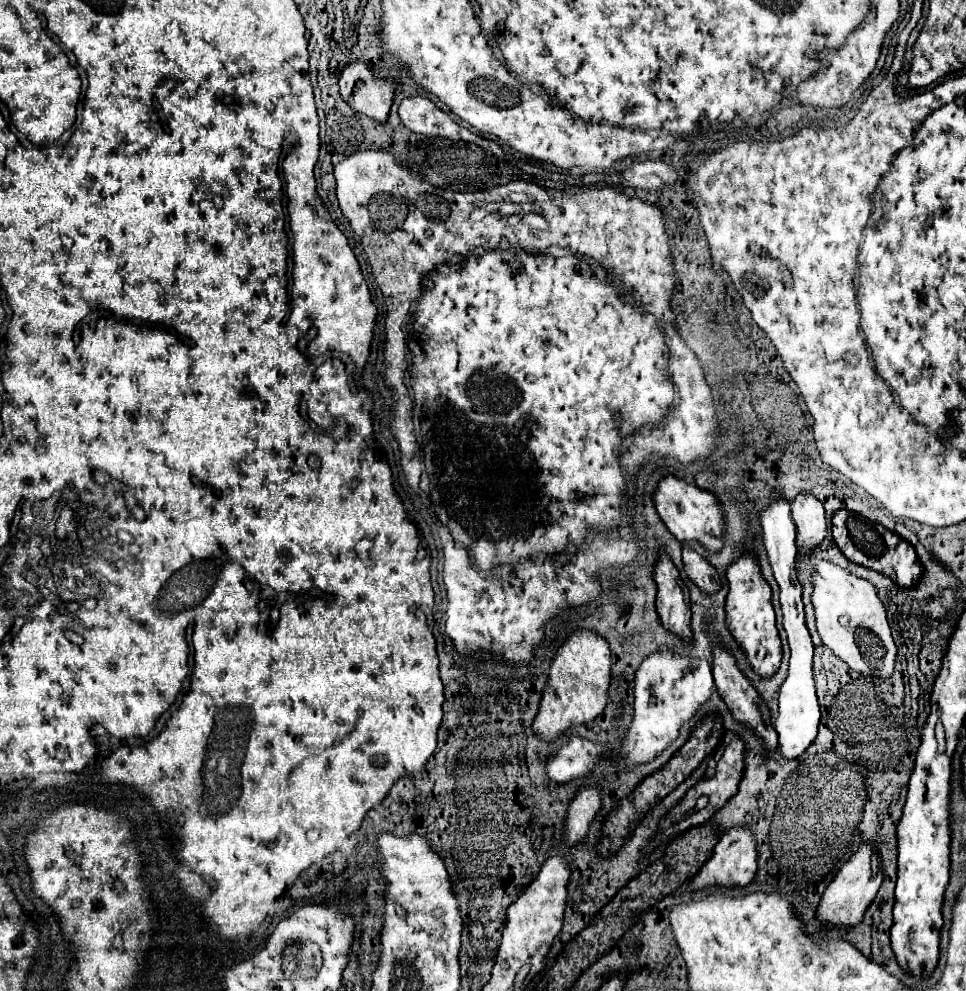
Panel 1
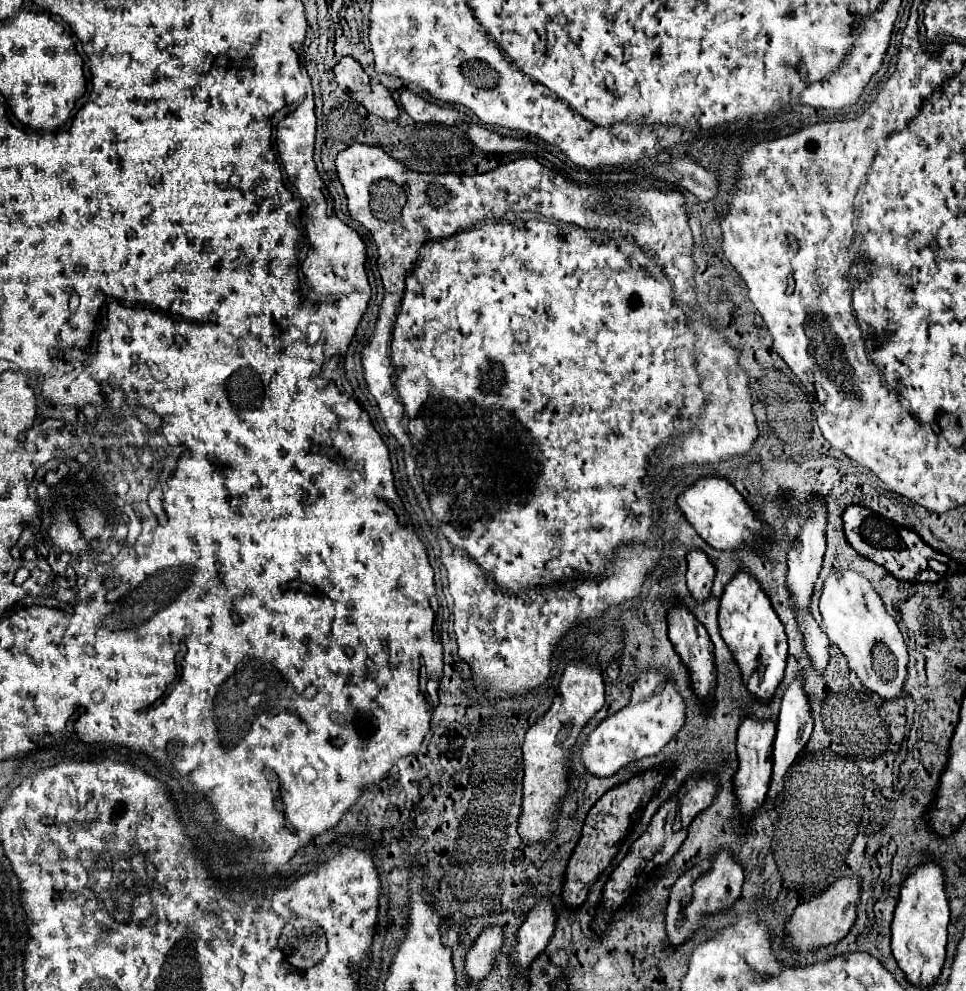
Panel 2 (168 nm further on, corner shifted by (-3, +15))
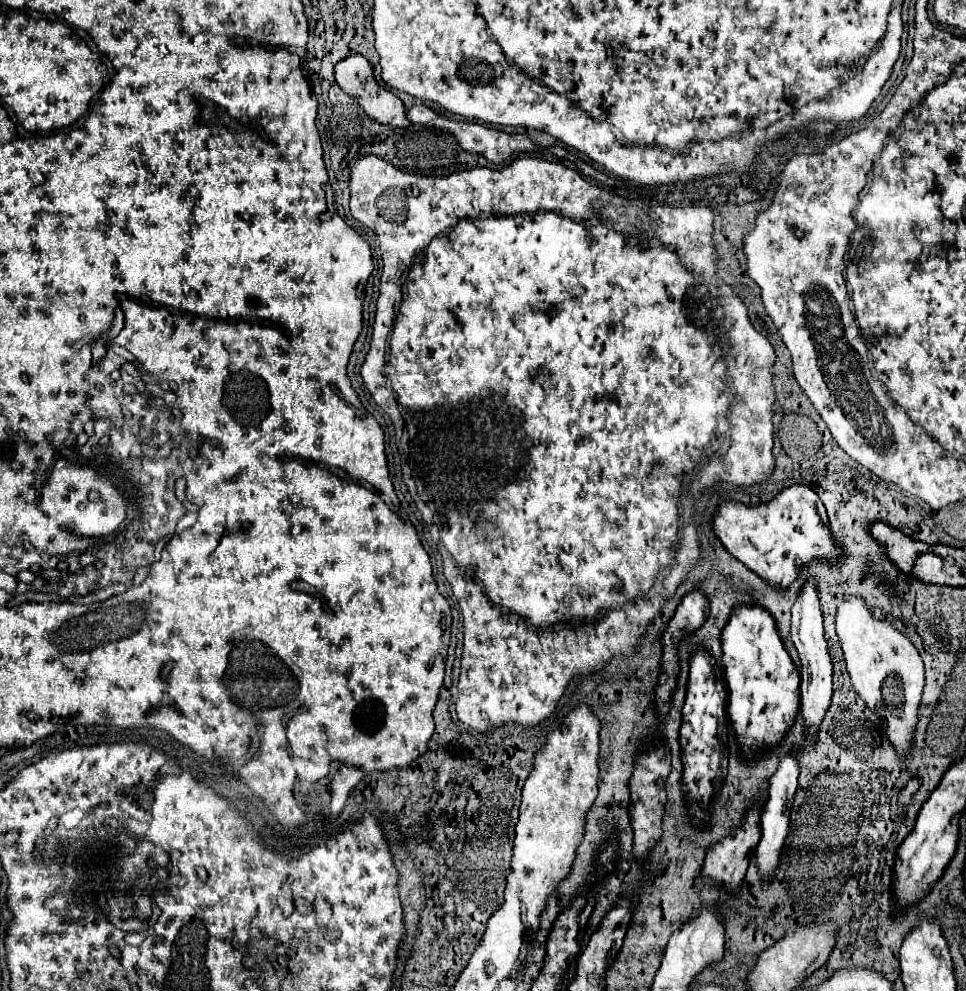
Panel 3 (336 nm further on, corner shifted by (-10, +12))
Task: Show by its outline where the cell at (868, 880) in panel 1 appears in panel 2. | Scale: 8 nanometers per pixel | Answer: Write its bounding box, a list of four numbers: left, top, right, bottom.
[787,875,861,953]

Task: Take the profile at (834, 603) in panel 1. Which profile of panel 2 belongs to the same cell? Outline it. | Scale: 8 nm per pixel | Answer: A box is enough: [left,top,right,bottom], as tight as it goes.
[819,569,907,699]

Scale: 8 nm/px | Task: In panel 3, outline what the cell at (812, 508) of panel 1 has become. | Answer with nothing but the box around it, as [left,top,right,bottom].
[790,578,832,734]

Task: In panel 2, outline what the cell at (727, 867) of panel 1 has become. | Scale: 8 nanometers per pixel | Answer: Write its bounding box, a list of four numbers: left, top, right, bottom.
[665,849,745,945]

